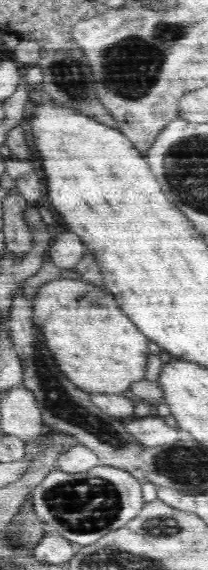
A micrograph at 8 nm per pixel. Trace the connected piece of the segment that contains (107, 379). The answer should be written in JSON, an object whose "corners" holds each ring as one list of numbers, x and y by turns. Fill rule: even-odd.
{"corners":[[84,279,49,280,37,288,32,317,33,325,44,333,57,367,79,389,88,394,124,396,130,383,144,380,149,341,103,287]]}

